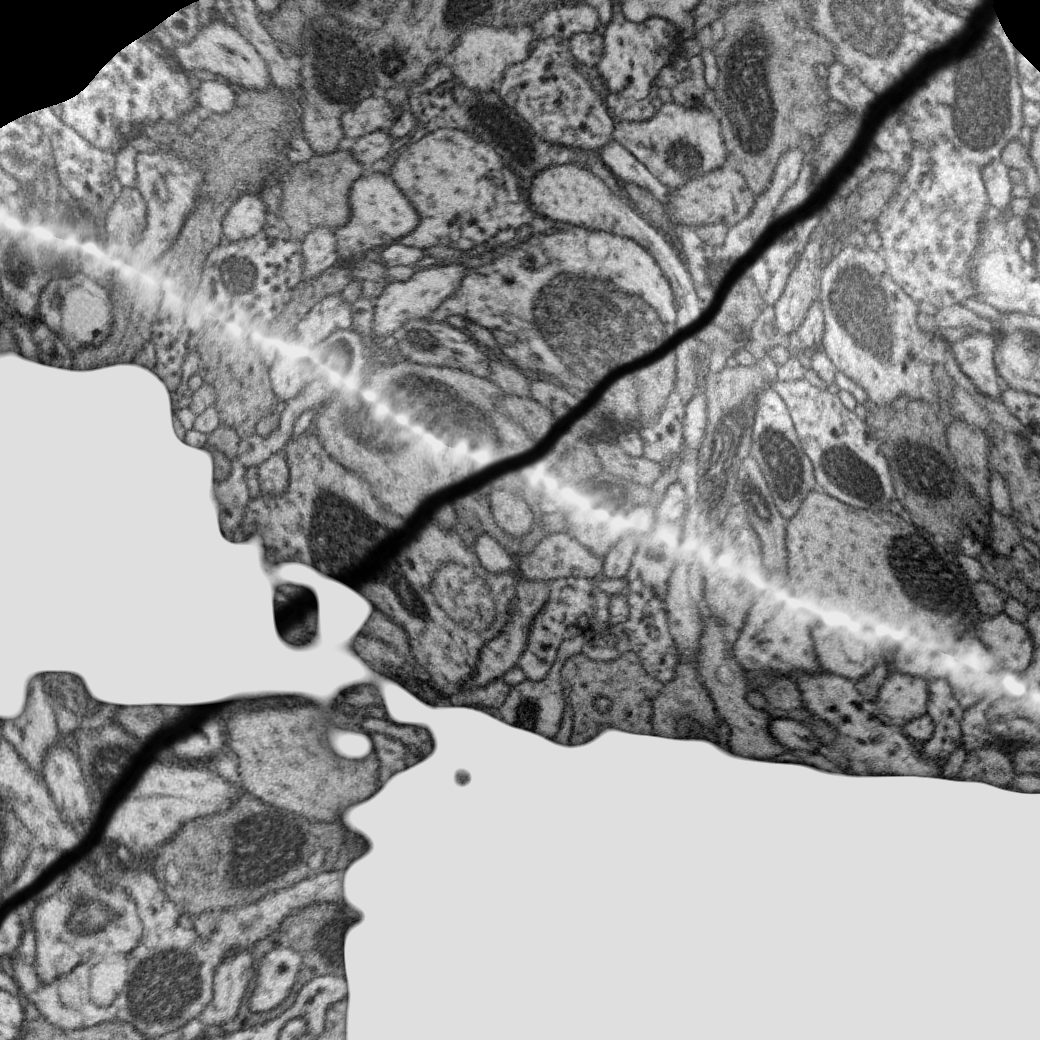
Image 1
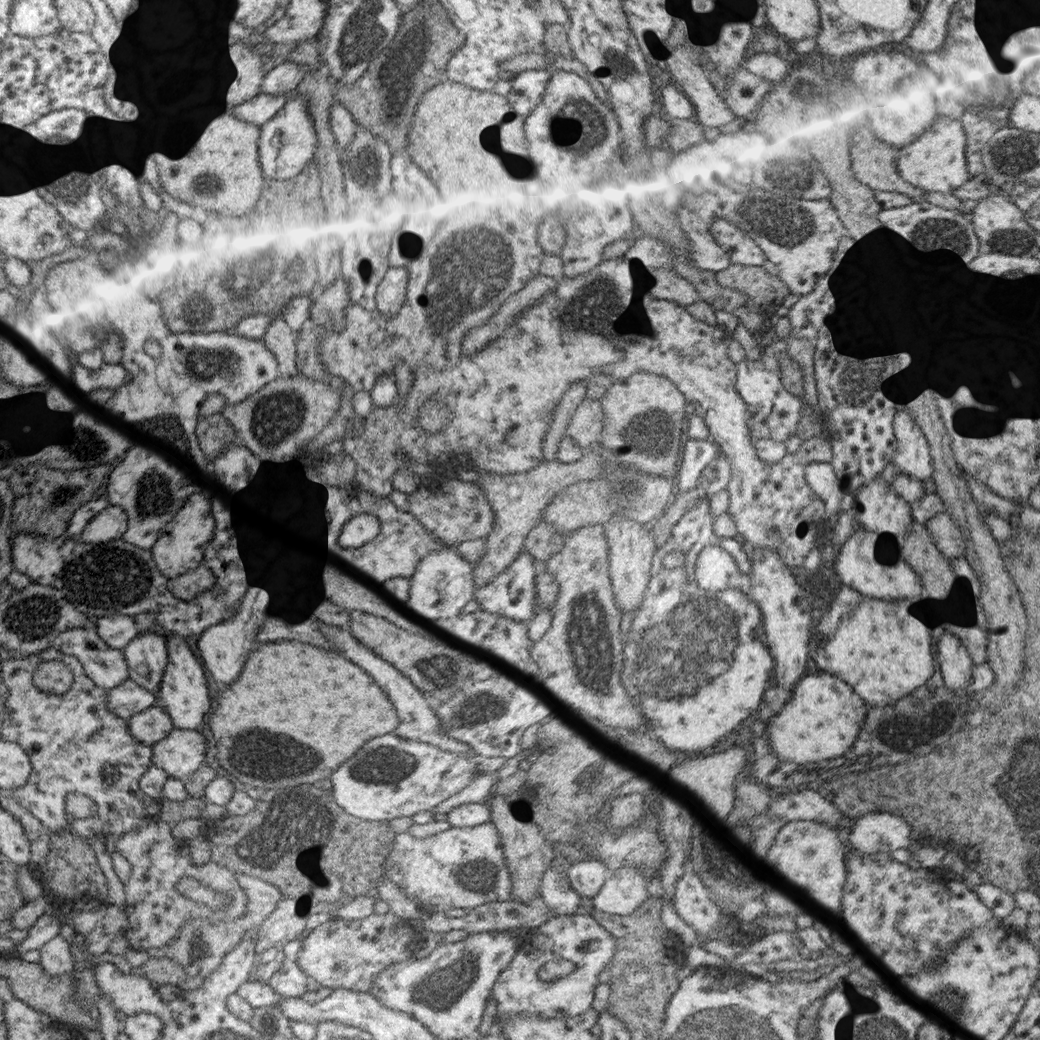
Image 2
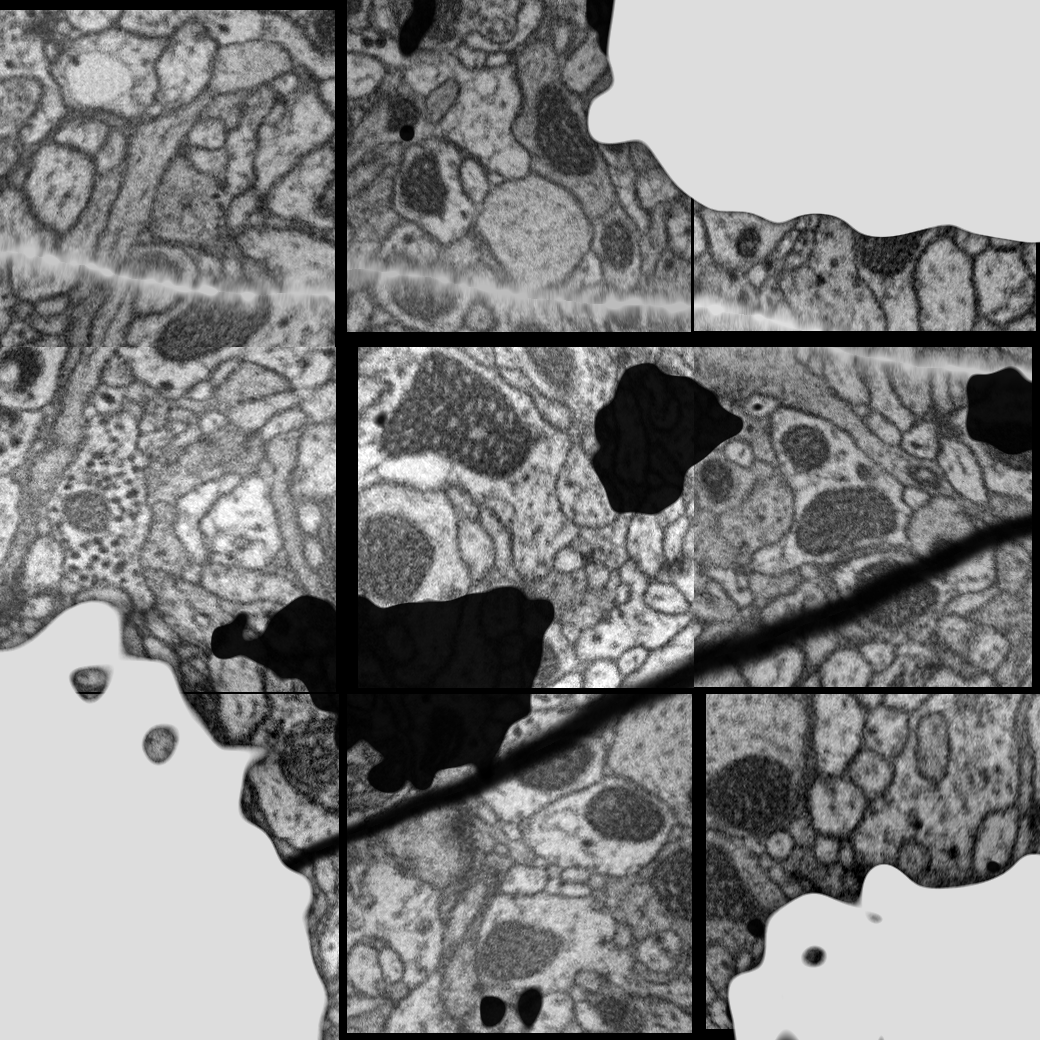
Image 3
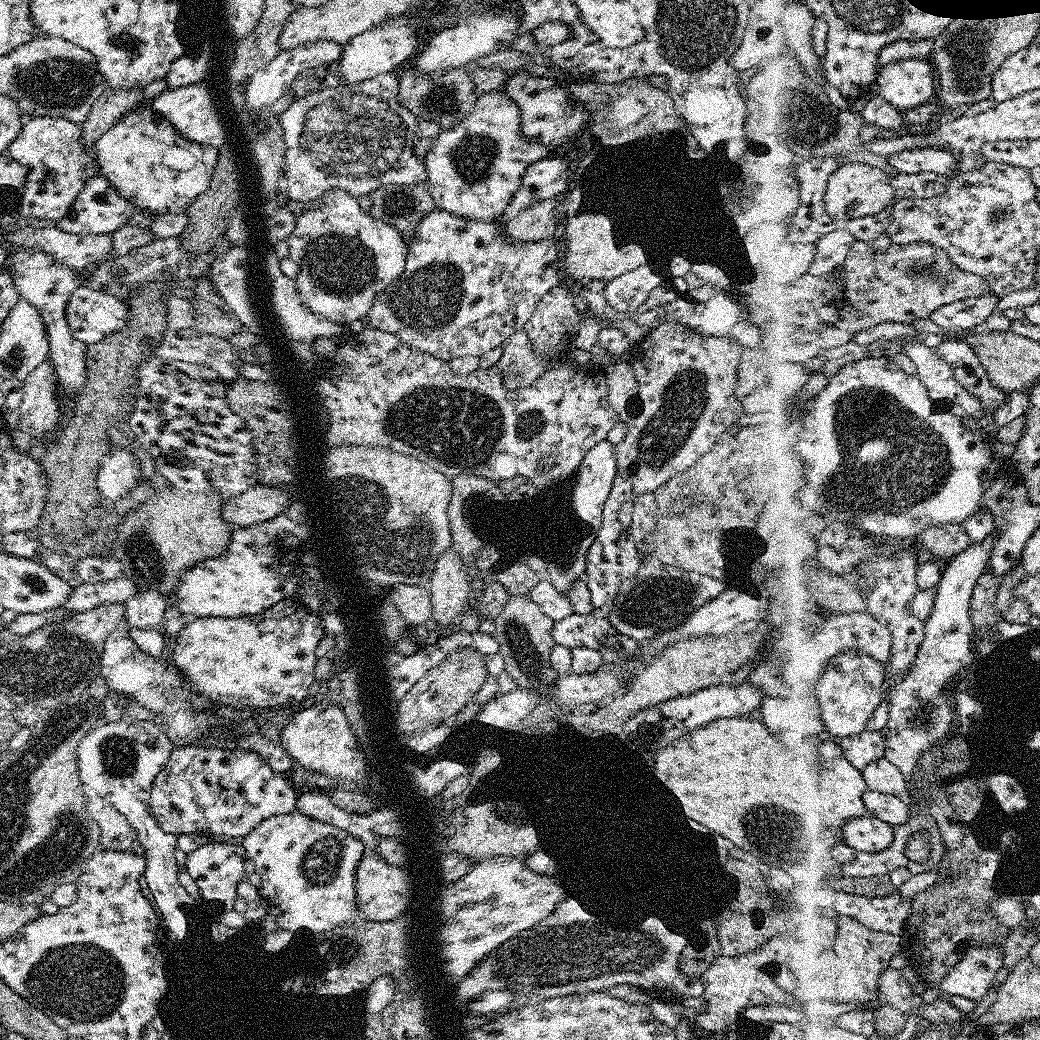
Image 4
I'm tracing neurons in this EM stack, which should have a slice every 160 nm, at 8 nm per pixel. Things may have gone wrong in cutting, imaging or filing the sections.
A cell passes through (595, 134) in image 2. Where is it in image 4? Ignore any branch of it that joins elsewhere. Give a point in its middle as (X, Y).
(478, 166)

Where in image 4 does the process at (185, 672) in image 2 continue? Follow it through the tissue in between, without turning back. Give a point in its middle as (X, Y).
(842, 783)

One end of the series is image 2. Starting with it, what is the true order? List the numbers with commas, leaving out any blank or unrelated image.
2, 3, 1, 4

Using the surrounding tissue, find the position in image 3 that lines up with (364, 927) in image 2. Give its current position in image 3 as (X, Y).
(625, 1000)

